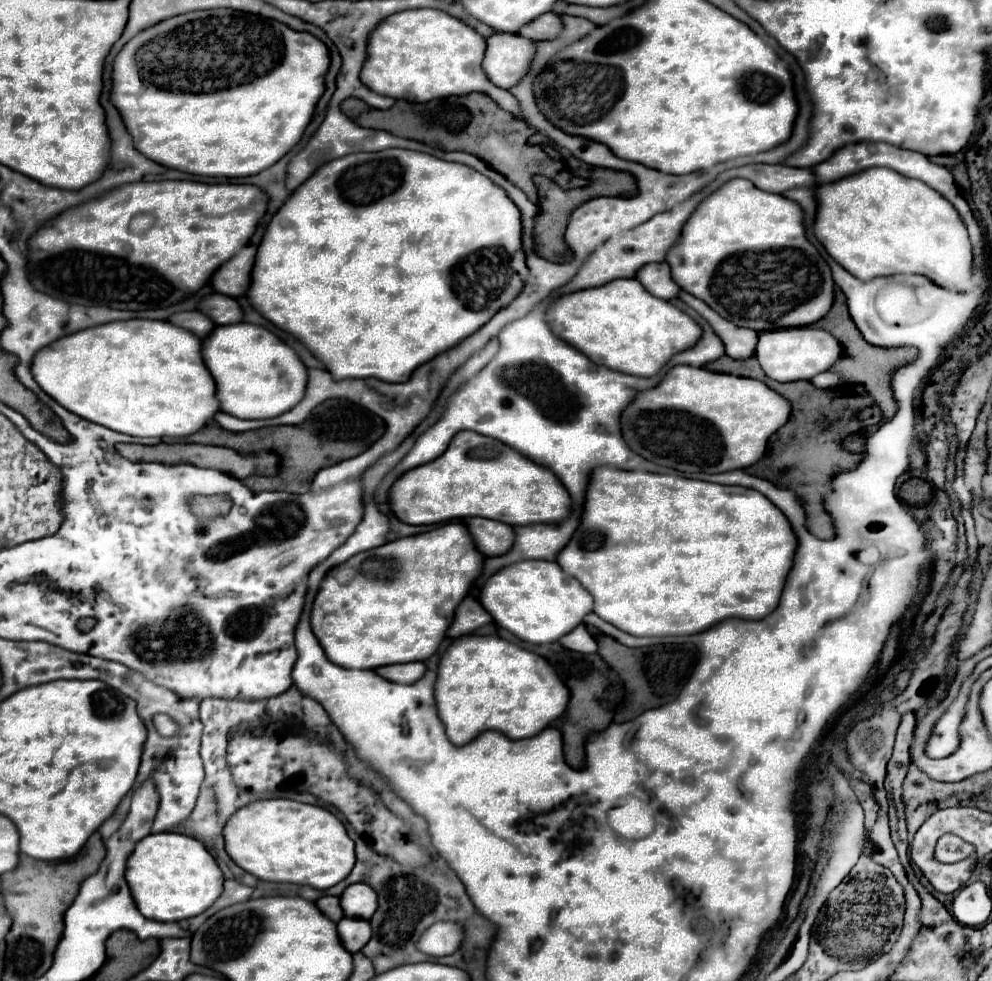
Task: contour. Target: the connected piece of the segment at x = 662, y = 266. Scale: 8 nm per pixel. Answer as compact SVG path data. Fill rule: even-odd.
M658 263L658 265L646 265L636 273L636 279L644 285L648 293L660 299L672 299L678 295L678 285L670 277L670 267L668 263Z

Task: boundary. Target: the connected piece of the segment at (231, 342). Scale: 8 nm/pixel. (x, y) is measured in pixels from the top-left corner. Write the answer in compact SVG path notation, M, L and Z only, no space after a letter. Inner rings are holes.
M234 323L234 325L214 327L210 337L202 339L202 359L216 381L216 399L218 399L220 411L230 413L238 419L278 417L278 415L294 409L304 397L306 379L308 379L304 363L298 359L298 355L292 347L288 347L274 333L270 333L268 329L264 329L260 325Z

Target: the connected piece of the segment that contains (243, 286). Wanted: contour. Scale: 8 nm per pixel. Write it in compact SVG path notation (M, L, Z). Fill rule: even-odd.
M246 245L232 259L222 263L216 269L216 273L210 277L210 285L212 287L236 287L236 289L214 289L214 291L228 295L228 297L244 295L250 287L250 271L254 265L254 257L256 257L256 247Z

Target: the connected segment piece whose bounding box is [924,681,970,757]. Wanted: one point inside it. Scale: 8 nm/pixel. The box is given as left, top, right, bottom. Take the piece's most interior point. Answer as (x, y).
(944, 739)

